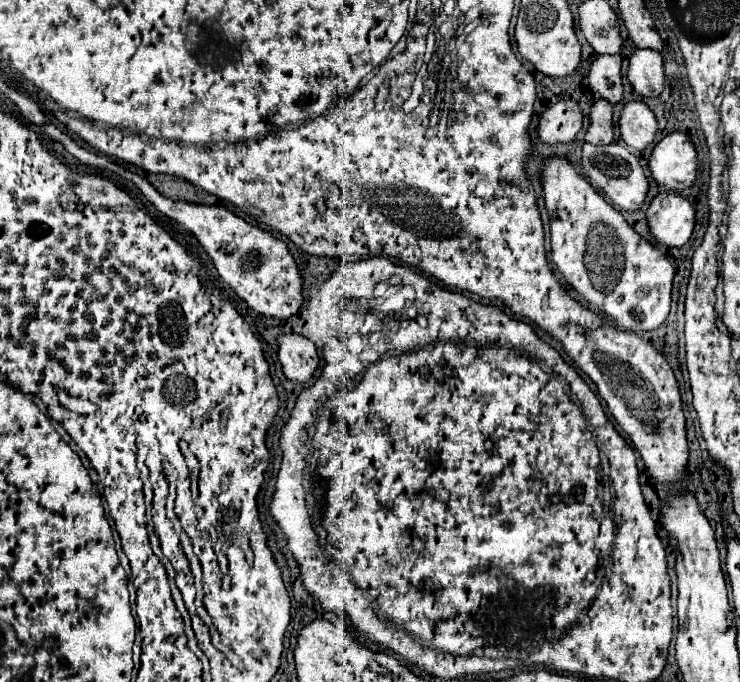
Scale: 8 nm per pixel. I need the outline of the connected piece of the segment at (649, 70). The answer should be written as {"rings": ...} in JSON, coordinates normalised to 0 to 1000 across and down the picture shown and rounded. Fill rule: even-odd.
{"rings":[[[861,70],[850,82],[847,114],[855,132],[872,144],[885,144],[896,132],[896,85],[888,73]]]}

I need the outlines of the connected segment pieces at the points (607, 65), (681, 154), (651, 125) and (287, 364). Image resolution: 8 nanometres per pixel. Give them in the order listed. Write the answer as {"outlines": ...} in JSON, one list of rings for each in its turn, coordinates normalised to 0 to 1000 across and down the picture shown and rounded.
{"outlines":[[[[812,79],[799,94],[793,109],[796,129],[804,132],[812,144],[826,152],[839,150],[842,126],[839,126],[839,79]]],[[[923,194],[896,199],[877,229],[877,249],[882,264],[901,279],[918,282],[939,267],[942,223]]],[[[864,147],[845,150],[836,173],[836,194],[839,202],[847,208],[847,214],[869,220],[874,211],[882,208],[888,196],[885,167],[877,161],[872,150]]],[[[380,490],[374,504],[382,548],[396,560],[415,560],[431,537],[426,504],[404,490]]]]}

